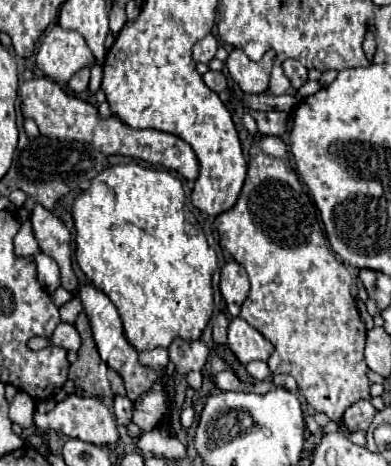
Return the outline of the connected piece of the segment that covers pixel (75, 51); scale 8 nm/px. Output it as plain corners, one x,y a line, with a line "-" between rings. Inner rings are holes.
53,25
37,51
37,67
55,83
67,83
79,69
93,65
93,53
77,31

